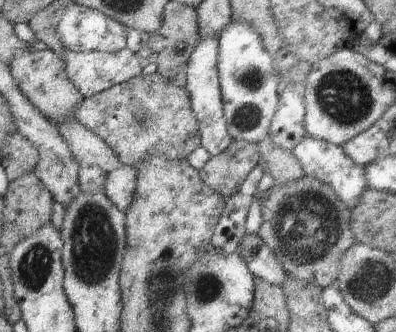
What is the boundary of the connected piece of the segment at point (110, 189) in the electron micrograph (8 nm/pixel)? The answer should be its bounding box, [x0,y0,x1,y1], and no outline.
[103,165,136,210]

